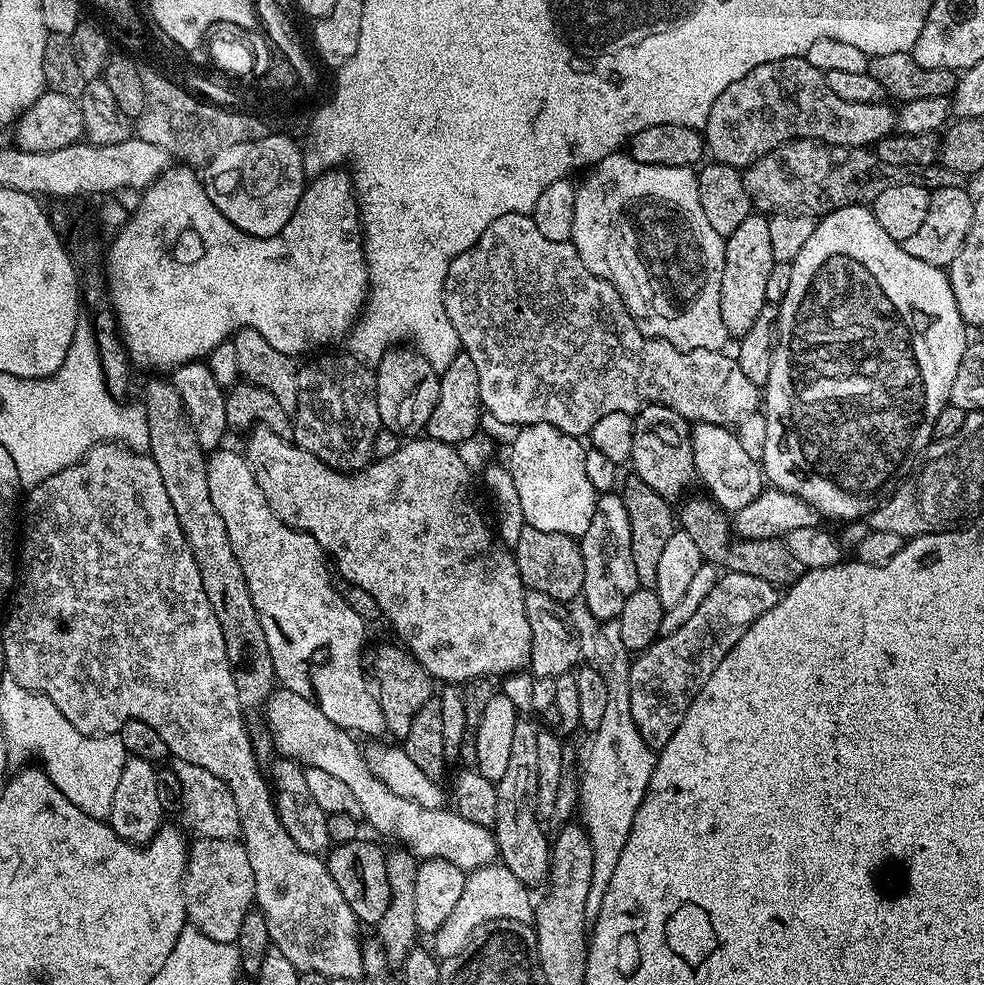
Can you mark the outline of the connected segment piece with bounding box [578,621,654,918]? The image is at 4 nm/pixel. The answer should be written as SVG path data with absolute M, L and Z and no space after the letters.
M605 621L596 626L596 630L588 630L580 638L581 659L600 674L606 682L609 704L605 707L605 715L601 725L592 734L592 761L583 773L580 782L579 815L584 815L582 826L588 832L590 846L594 850L594 878L590 878L590 894L586 894L586 914L595 918L602 906L602 894L606 894L606 886L610 886L610 877L614 874L614 866L618 866L618 858L622 858L622 846L626 846L626 838L630 838L630 826L634 822L634 814L638 806L642 806L644 792L650 782L652 765L654 763L654 750L638 734L634 725L630 706L629 672L632 663L628 648L624 647L618 626L615 621Z

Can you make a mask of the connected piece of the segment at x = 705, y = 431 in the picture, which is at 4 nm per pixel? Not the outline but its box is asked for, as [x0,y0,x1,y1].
[691,421,766,514]

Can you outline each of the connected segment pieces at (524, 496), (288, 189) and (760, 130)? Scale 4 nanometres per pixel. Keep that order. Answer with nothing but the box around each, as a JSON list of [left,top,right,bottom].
[[510,424,598,538],[203,134,303,238],[702,56,897,170]]

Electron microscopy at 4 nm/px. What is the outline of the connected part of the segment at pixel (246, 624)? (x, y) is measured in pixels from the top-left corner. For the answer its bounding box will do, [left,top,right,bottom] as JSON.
[142,379,277,710]

